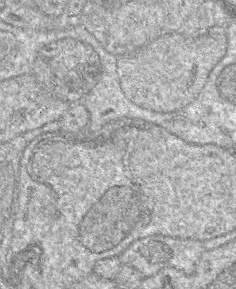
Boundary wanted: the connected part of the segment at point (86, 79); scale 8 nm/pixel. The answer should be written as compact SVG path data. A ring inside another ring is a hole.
M63 38L45 45L38 51L31 73L52 96L74 104L97 84L101 71L99 56L92 46L73 38Z

